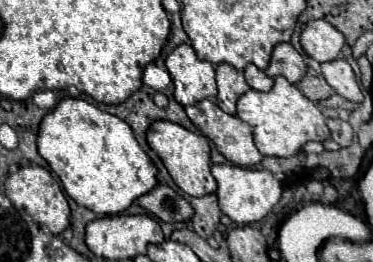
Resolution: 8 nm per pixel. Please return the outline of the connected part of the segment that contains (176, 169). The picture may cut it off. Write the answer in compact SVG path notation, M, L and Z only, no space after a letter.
M153 121L147 129L147 143L149 147L161 157L163 165L167 167L171 179L181 187L187 195L203 197L217 189L217 181L209 171L209 141L203 135L187 131L185 127L171 123L171 121Z

